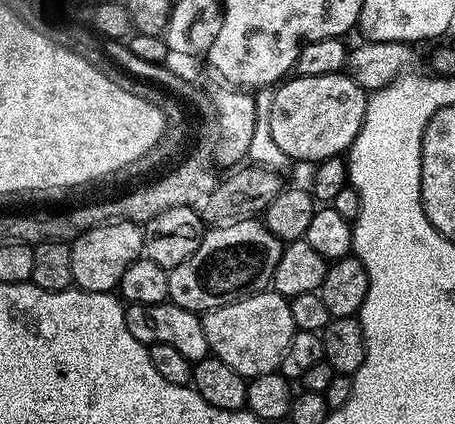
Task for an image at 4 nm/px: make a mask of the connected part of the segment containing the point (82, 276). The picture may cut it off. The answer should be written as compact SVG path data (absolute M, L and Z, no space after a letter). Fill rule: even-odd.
M125 221L99 222L89 226L71 244L74 265L73 284L79 290L115 292L122 281L122 273L130 269L135 259L141 258L144 249L144 232L135 223Z

